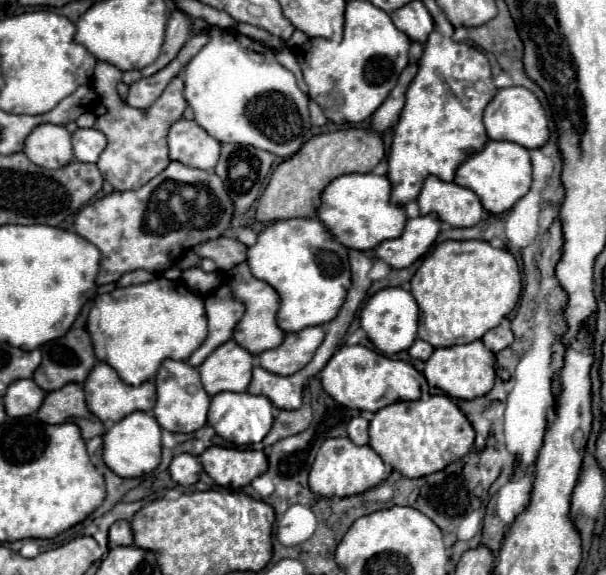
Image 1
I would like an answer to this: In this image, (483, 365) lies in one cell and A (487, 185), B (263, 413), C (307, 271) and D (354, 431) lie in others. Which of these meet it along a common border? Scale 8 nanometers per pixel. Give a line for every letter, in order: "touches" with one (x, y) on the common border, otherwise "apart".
A: apart
B: apart
C: apart
D: apart

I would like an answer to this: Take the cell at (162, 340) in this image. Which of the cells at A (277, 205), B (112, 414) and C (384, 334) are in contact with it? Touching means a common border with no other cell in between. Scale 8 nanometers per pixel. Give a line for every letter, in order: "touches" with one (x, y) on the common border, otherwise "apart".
A: apart
B: touches (120, 378)
C: apart

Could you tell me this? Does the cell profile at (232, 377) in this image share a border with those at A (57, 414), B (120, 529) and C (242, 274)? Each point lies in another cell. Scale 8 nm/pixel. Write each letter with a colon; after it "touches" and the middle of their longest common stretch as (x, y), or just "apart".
A: apart
B: apart
C: touches (244, 348)

